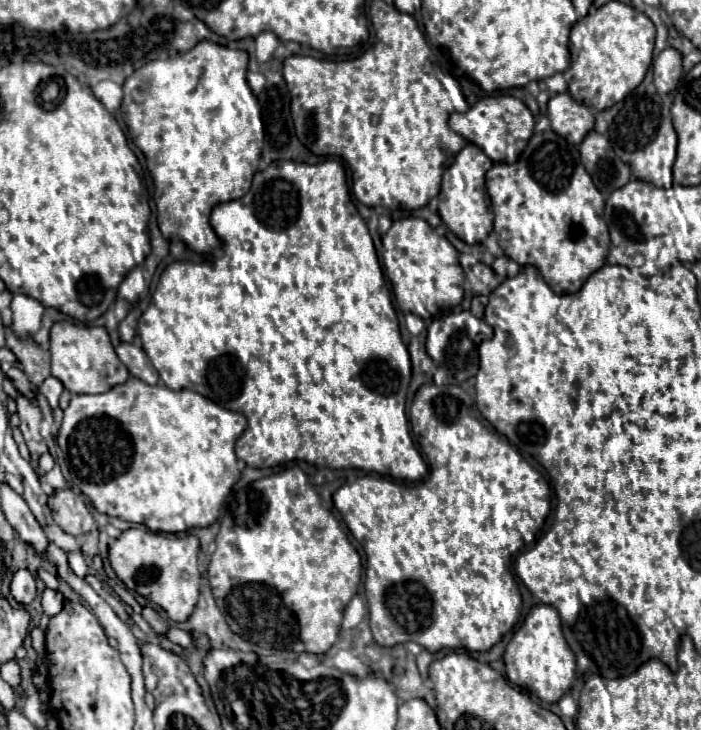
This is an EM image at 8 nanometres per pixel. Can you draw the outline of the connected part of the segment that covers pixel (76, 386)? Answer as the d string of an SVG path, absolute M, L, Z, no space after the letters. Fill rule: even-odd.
M59 321L51 327L51 375L57 377L65 389L71 393L105 393L111 389L109 365L113 359L113 387L129 379L127 367L119 361L107 329L105 327L87 327L71 321Z

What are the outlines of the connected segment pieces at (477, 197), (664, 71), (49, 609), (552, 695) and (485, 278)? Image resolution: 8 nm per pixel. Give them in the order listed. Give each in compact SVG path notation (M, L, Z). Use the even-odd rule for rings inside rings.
M467 143L451 163L451 167L443 173L441 181L441 193L439 193L439 215L443 223L465 243L475 245L481 243L489 231L493 229L493 211L487 203L487 191L485 191L485 173L493 161L477 149L477 145Z
M667 47L659 53L659 57L653 61L653 77L655 77L655 87L659 95L667 95L677 88L682 74L682 55Z
M53 589L43 591L43 611L47 617L55 617L63 609L63 603L65 597L61 591L53 591Z
M535 605L507 643L503 661L507 679L513 685L527 689L545 703L557 703L569 691L575 679L575 657L563 637L557 609L551 605Z
M475 263L465 275L475 295L489 295L501 283L501 277L485 263Z

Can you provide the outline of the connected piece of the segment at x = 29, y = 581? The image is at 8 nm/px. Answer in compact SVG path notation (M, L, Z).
M19 569L15 575L13 575L13 581L11 581L11 595L15 597L17 603L21 605L27 605L35 599L37 595L37 585L35 585L35 573L29 571L29 569Z

